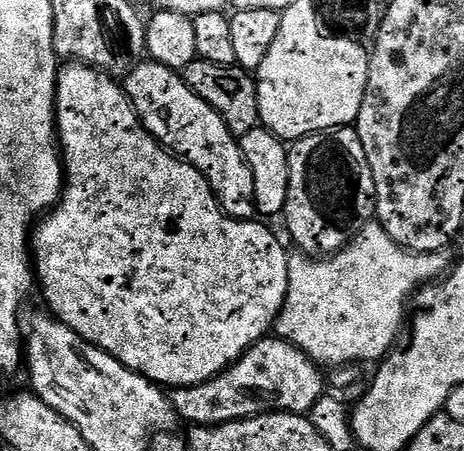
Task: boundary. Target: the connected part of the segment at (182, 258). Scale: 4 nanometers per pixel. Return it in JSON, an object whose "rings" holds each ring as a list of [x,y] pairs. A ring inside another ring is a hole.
{"rings":[[[68,61],[64,68],[60,72],[54,75],[56,81],[56,89],[54,92],[54,102],[56,105],[56,114],[54,116],[54,127],[58,132],[58,139],[60,135],[59,146],[62,148],[62,167],[66,172],[66,182],[62,187],[62,198],[59,200],[58,206],[47,216],[48,220],[44,223],[44,243],[35,244],[34,247],[34,275],[44,286],[44,299],[48,302],[48,307],[53,311],[55,318],[59,322],[68,326],[69,329],[73,330],[74,333],[80,334],[85,341],[93,343],[93,345],[100,347],[106,353],[113,355],[117,361],[121,362],[122,365],[129,367],[132,371],[139,372],[145,378],[149,379],[157,385],[163,385],[168,389],[175,388],[186,388],[193,387],[196,384],[206,383],[209,380],[215,379],[215,377],[224,371],[225,368],[231,366],[239,357],[239,354],[244,346],[244,343],[252,343],[252,339],[256,337],[265,337],[273,328],[277,317],[279,316],[279,310],[284,307],[284,301],[286,293],[288,292],[289,283],[289,273],[288,273],[288,256],[289,254],[284,251],[282,244],[276,240],[276,235],[272,231],[267,231],[260,223],[255,223],[252,219],[231,219],[230,216],[226,215],[220,206],[222,206],[221,200],[212,192],[212,187],[207,181],[204,180],[204,175],[200,170],[190,163],[185,163],[183,159],[179,157],[174,157],[172,152],[161,147],[159,143],[156,142],[156,138],[151,135],[150,132],[146,130],[143,123],[141,123],[138,116],[136,116],[136,110],[132,107],[132,102],[128,100],[128,94],[124,91],[123,86],[111,74],[105,73],[97,67],[94,67],[83,61]],[[212,273],[234,273],[234,299],[219,299],[218,296],[221,295],[222,291],[226,290],[228,285],[224,281],[205,281],[206,276]]]}

